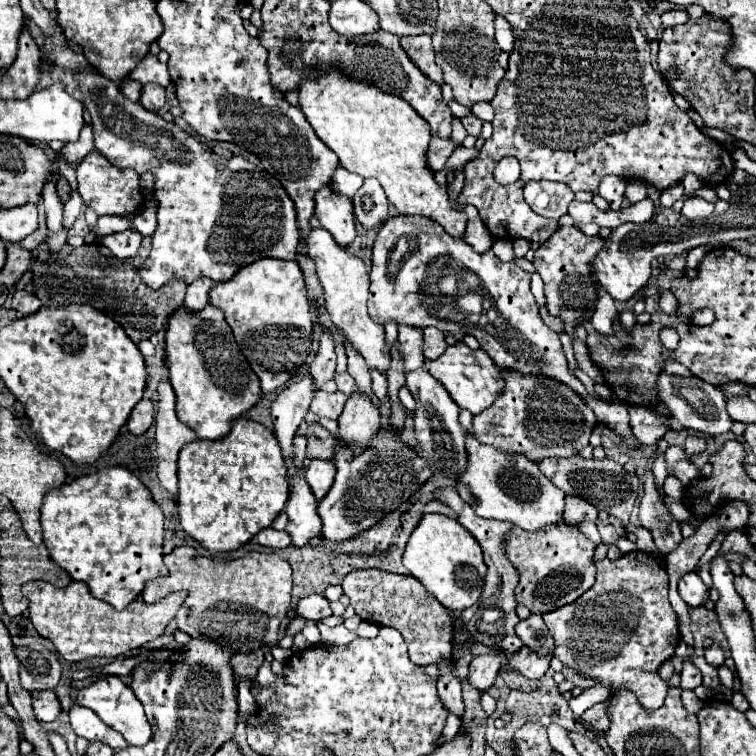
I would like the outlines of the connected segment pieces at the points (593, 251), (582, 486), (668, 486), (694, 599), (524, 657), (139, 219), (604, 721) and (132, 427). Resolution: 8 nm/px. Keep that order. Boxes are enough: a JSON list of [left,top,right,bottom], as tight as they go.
[[534,227,606,327],[538,455,638,523],[662,475,686,501],[678,573,708,607],[508,647,550,679],[132,201,156,235],[582,699,610,731],[128,399,154,435]]

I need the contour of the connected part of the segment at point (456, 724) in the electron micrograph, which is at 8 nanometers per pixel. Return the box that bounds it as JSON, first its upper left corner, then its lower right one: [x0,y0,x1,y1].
[444,713,461,741]

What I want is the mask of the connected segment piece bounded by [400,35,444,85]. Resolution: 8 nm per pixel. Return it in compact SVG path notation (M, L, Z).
M420 35L420 37L402 37L400 39L406 55L412 59L412 63L436 85L442 85L442 71L434 63L434 49L432 49L432 39L430 35Z

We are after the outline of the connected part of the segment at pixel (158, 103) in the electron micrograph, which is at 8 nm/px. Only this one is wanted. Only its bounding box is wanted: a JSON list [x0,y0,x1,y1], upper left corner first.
[140,83,166,111]

